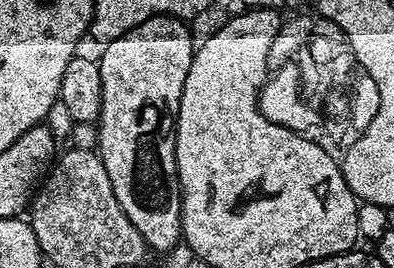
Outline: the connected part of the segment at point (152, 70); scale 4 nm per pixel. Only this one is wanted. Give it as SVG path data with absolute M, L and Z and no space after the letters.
M154 16L141 26L129 30L121 38L109 42L102 49L103 57L97 63L101 70L101 114L97 121L98 147L105 174L113 182L113 194L125 210L125 218L137 226L137 234L145 238L148 249L167 252L180 247L183 238L181 226L181 190L175 157L175 119L179 116L181 94L185 90L185 74L189 74L196 45L191 44L191 32L177 16Z

